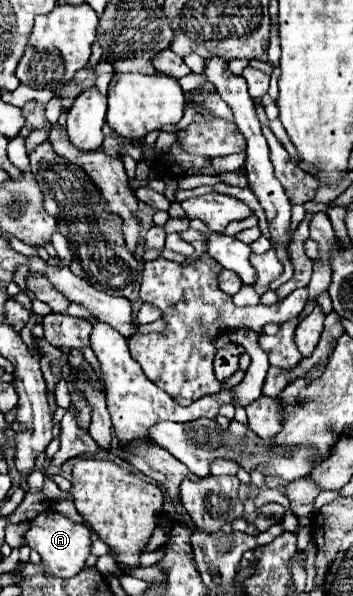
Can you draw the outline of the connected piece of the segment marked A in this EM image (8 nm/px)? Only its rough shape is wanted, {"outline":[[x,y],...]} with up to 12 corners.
{"outline":[[57,511],[31,519],[25,541],[51,577],[77,575],[91,531]]}

